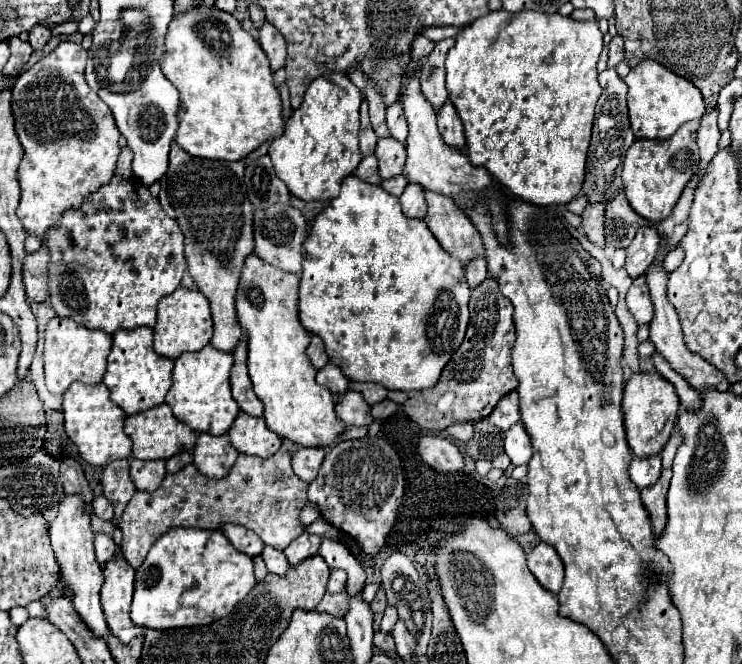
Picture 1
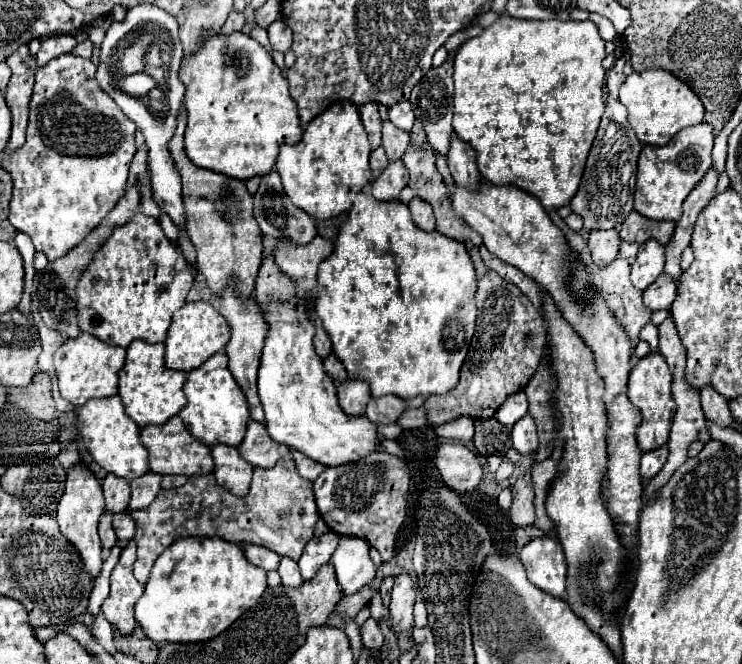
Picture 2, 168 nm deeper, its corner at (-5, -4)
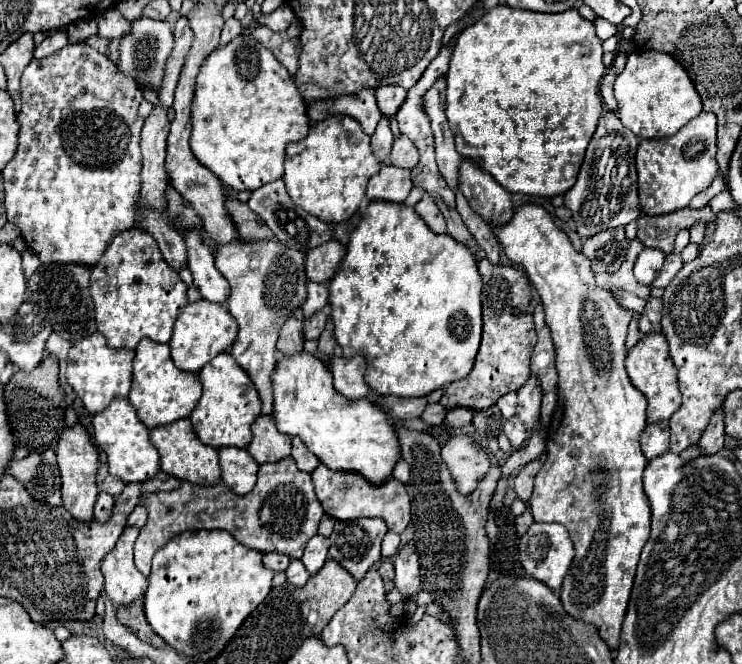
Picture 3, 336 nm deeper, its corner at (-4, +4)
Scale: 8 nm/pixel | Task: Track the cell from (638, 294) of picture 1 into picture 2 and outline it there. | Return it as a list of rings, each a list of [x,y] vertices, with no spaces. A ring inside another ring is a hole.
[[[664,273],[644,291],[644,303],[652,311],[670,309],[674,297],[676,297],[676,285]]]

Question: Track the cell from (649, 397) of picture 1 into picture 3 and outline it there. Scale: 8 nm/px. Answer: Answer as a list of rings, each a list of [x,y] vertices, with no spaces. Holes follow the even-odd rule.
[[[661,333],[643,335],[639,339],[639,343],[627,353],[625,367],[627,367],[627,373],[629,373],[631,383],[649,401],[649,405],[647,405],[647,423],[649,425],[669,419],[679,409],[679,405],[681,405],[681,393],[677,389],[677,369],[675,369],[675,365],[671,361],[665,335],[661,335]]]

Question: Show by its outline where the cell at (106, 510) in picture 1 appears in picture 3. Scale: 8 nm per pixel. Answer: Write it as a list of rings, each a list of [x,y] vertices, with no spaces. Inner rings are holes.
[[[137,505],[137,507],[131,511],[131,515],[127,517],[127,525],[129,525],[129,527],[143,527],[145,521],[147,521],[147,513],[145,513],[145,509],[143,509],[141,505]]]

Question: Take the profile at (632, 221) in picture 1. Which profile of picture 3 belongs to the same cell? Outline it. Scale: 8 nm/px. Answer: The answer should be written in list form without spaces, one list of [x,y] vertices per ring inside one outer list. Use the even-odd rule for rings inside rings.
[[[705,205],[703,209],[681,209],[677,213],[667,213],[667,215],[645,215],[641,213],[641,217],[637,219],[637,239],[645,245],[645,247],[657,247],[665,253],[671,253],[673,243],[675,243],[675,235],[681,229],[689,229],[693,223],[703,221],[709,223],[713,221],[715,213],[711,211],[709,205]]]

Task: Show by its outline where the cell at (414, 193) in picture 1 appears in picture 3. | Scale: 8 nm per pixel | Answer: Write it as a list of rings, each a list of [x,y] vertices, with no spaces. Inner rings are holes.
[[[425,193],[423,199],[415,205],[415,211],[421,215],[421,219],[429,225],[431,231],[435,231],[435,233],[445,233],[445,227],[447,227],[447,225],[445,225],[445,217],[441,215],[435,199],[433,199],[429,193]]]

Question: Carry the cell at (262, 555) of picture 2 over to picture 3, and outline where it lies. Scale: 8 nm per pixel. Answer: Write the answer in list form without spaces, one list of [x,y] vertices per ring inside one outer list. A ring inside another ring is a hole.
[[[265,553],[263,555],[263,565],[271,571],[285,571],[289,565],[289,557],[281,555],[281,553]]]

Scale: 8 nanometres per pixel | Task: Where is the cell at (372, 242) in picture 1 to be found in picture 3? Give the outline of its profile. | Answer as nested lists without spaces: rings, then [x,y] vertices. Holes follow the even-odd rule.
[[[373,201],[367,205],[357,229],[349,237],[347,253],[343,261],[339,263],[335,275],[329,281],[329,309],[331,309],[331,321],[335,327],[335,339],[343,349],[343,357],[355,357],[363,355],[367,361],[367,385],[381,395],[397,395],[397,397],[423,397],[431,393],[433,389],[443,389],[445,385],[463,379],[473,369],[473,361],[479,349],[481,341],[481,275],[477,273],[477,261],[471,253],[471,249],[459,241],[455,241],[451,235],[433,233],[423,219],[415,213],[413,207],[405,203],[391,203],[391,201]]]

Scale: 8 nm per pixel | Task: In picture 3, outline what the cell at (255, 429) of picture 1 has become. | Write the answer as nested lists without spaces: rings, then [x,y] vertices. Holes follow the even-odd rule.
[[[259,415],[253,421],[251,431],[253,431],[253,439],[251,439],[247,451],[253,455],[253,459],[257,459],[257,463],[279,461],[281,457],[289,455],[291,437],[277,431],[271,415]]]

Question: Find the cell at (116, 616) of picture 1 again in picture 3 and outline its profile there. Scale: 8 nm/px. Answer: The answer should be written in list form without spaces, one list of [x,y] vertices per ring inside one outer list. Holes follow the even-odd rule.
[[[125,527],[113,551],[101,563],[105,593],[115,607],[127,607],[147,591],[147,577],[133,563],[133,545],[139,535],[137,527]]]

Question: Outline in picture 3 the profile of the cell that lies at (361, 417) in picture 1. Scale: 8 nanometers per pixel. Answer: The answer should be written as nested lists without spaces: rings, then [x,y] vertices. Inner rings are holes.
[[[361,355],[353,357],[353,359],[345,359],[345,357],[331,359],[329,369],[335,379],[335,389],[341,395],[345,395],[351,401],[367,397],[367,393],[369,393],[369,387],[365,383],[367,363]]]

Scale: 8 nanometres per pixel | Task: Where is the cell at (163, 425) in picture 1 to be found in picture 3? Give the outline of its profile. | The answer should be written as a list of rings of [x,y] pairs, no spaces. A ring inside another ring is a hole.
[[[177,419],[169,425],[161,425],[155,427],[151,433],[151,443],[157,447],[159,457],[161,457],[161,471],[185,479],[185,481],[193,481],[199,485],[205,483],[217,483],[221,477],[221,469],[219,469],[219,457],[217,457],[217,449],[209,447],[205,443],[201,443],[197,439],[197,435],[193,433],[191,421],[185,419]]]

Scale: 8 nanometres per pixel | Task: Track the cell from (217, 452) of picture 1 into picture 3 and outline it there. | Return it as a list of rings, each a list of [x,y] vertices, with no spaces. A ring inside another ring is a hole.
[[[221,447],[219,449],[219,465],[221,465],[221,479],[233,493],[245,495],[253,489],[257,481],[259,463],[247,453],[247,449],[237,447]]]

